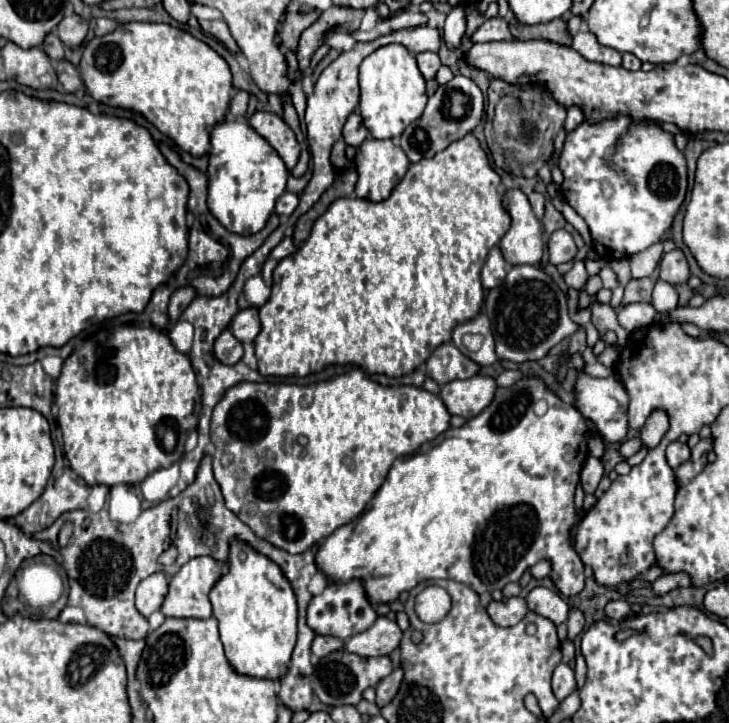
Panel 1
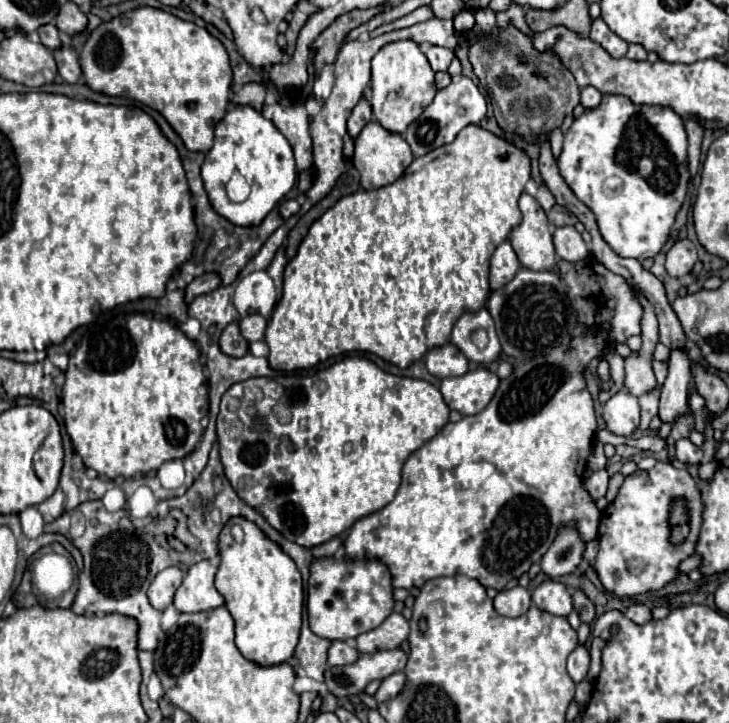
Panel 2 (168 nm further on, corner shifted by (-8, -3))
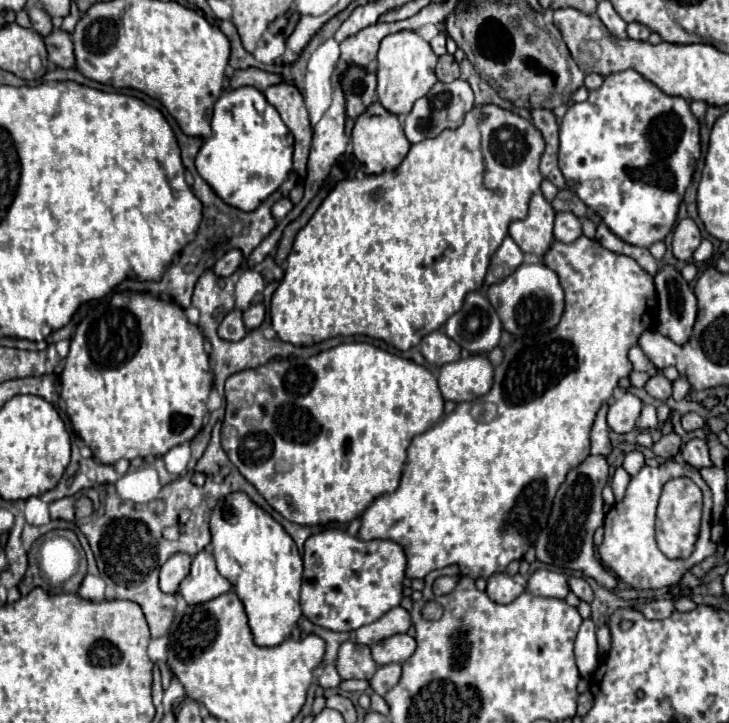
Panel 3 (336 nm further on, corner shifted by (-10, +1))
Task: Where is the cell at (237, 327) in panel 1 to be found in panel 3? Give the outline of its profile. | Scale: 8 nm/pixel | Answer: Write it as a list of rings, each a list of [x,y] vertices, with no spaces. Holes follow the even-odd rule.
[[[256,302],[252,304],[248,310],[244,310],[244,324],[248,330],[254,330],[254,328],[260,328],[262,322],[266,318],[266,308],[262,302]]]

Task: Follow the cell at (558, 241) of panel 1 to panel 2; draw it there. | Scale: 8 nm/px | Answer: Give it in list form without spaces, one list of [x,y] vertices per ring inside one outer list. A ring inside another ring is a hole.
[[[574,226],[558,228],[554,232],[554,248],[556,248],[558,258],[566,262],[580,262],[588,256],[588,246]]]

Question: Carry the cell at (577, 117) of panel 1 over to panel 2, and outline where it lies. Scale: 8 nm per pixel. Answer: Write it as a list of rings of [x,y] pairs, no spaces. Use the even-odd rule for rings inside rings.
[[[586,86],[582,90],[582,96],[580,96],[580,104],[586,108],[586,110],[592,110],[592,108],[598,108],[600,106],[600,100],[602,100],[602,94],[594,88],[594,86]]]

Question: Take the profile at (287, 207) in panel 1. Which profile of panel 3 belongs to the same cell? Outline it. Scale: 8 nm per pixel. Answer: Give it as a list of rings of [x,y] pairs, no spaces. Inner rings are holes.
[[[280,198],[280,200],[272,206],[272,216],[274,216],[276,220],[282,220],[290,210],[292,210],[292,202],[290,202],[288,198]]]

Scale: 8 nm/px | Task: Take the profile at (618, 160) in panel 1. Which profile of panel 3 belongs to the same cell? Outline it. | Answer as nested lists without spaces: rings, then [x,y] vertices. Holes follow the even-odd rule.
[[[636,70],[614,72],[604,78],[604,84],[590,90],[588,100],[572,104],[560,124],[560,170],[574,194],[592,208],[606,226],[628,244],[648,248],[664,240],[678,218],[678,208],[684,198],[696,162],[700,158],[700,124],[692,114],[688,100],[668,96]]]

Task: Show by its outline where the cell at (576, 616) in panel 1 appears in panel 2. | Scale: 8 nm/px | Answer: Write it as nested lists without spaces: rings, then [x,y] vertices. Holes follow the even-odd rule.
[[[578,590],[578,592],[572,596],[572,600],[574,600],[574,610],[578,612],[580,620],[586,622],[586,624],[592,624],[592,620],[596,618],[596,614],[594,614],[594,604],[586,598],[586,594]]]

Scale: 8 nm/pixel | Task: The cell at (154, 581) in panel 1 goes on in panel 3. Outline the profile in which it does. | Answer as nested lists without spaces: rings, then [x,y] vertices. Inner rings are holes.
[[[184,552],[172,554],[160,570],[160,588],[168,594],[176,594],[180,580],[184,580],[184,576],[188,576],[190,572],[190,562],[192,558]]]

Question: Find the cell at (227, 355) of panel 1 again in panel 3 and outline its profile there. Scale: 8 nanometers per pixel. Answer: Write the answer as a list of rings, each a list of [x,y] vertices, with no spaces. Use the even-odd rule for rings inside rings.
[[[234,306],[218,326],[218,336],[224,340],[242,340],[246,336],[246,326],[242,322],[242,310]]]

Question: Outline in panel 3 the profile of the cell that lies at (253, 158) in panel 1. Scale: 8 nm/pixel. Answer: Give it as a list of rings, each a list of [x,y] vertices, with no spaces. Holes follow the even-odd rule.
[[[244,86],[224,90],[216,100],[212,134],[196,154],[196,168],[222,200],[228,200],[234,208],[252,212],[288,178],[292,170],[292,150],[294,138],[278,110],[260,90]]]

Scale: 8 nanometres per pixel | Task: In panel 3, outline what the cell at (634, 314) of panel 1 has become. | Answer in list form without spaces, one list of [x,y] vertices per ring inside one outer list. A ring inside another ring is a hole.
[[[580,236],[572,244],[564,244],[564,242],[554,240],[552,246],[542,256],[542,262],[558,274],[560,284],[562,284],[564,294],[566,294],[564,314],[562,314],[560,322],[548,332],[548,336],[544,340],[536,340],[536,338],[532,340],[528,336],[526,338],[514,338],[504,350],[504,360],[494,368],[494,384],[492,384],[490,392],[486,396],[480,396],[480,398],[472,400],[472,402],[456,404],[452,414],[442,416],[430,430],[414,436],[412,444],[408,446],[408,458],[406,458],[406,464],[404,464],[404,470],[402,470],[400,486],[390,494],[378,496],[362,514],[362,526],[360,526],[358,536],[362,540],[374,540],[374,538],[386,540],[388,538],[388,540],[396,540],[398,544],[402,544],[404,552],[408,556],[408,568],[406,568],[408,578],[424,578],[432,570],[446,568],[446,566],[452,566],[452,564],[456,564],[464,576],[470,576],[474,580],[476,578],[488,578],[496,572],[504,572],[506,566],[512,560],[522,560],[524,558],[528,546],[536,542],[536,536],[540,534],[540,530],[548,522],[548,514],[550,514],[550,508],[552,508],[556,488],[560,488],[560,484],[564,482],[564,476],[568,474],[570,468],[574,468],[576,464],[580,464],[582,460],[586,460],[590,456],[590,428],[594,424],[596,412],[606,400],[612,398],[612,392],[618,386],[618,382],[622,378],[630,376],[630,372],[632,372],[632,362],[628,358],[628,350],[632,346],[638,346],[640,334],[650,330],[652,322],[656,320],[654,278],[644,268],[640,268],[638,262],[632,260],[630,256],[610,252],[598,240]],[[488,402],[496,406],[496,418],[490,420],[490,422],[488,422]]]

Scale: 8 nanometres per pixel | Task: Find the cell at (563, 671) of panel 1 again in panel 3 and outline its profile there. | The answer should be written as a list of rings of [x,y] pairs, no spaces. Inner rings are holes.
[[[586,618],[582,620],[582,626],[580,626],[580,632],[576,636],[576,646],[574,646],[574,652],[576,652],[576,664],[578,664],[578,670],[582,676],[590,676],[596,666],[598,666],[598,646],[596,646],[596,626],[592,622],[592,618]]]

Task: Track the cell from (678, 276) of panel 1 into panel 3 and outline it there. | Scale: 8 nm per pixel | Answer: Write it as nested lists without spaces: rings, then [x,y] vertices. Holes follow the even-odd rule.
[[[684,218],[674,228],[674,240],[672,240],[672,252],[678,260],[692,260],[694,250],[700,246],[702,236],[692,218]]]

